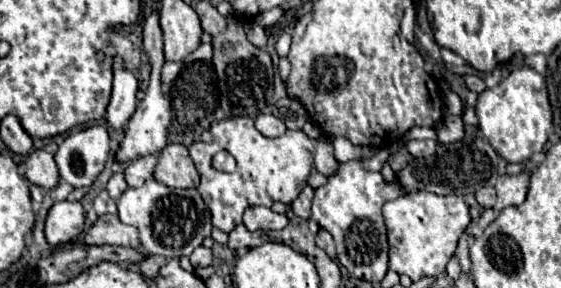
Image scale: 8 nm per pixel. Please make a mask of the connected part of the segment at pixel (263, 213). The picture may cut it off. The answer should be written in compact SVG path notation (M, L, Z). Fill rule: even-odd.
M251 206L243 214L243 224L247 230L283 230L287 226L285 214L275 214L267 206Z

